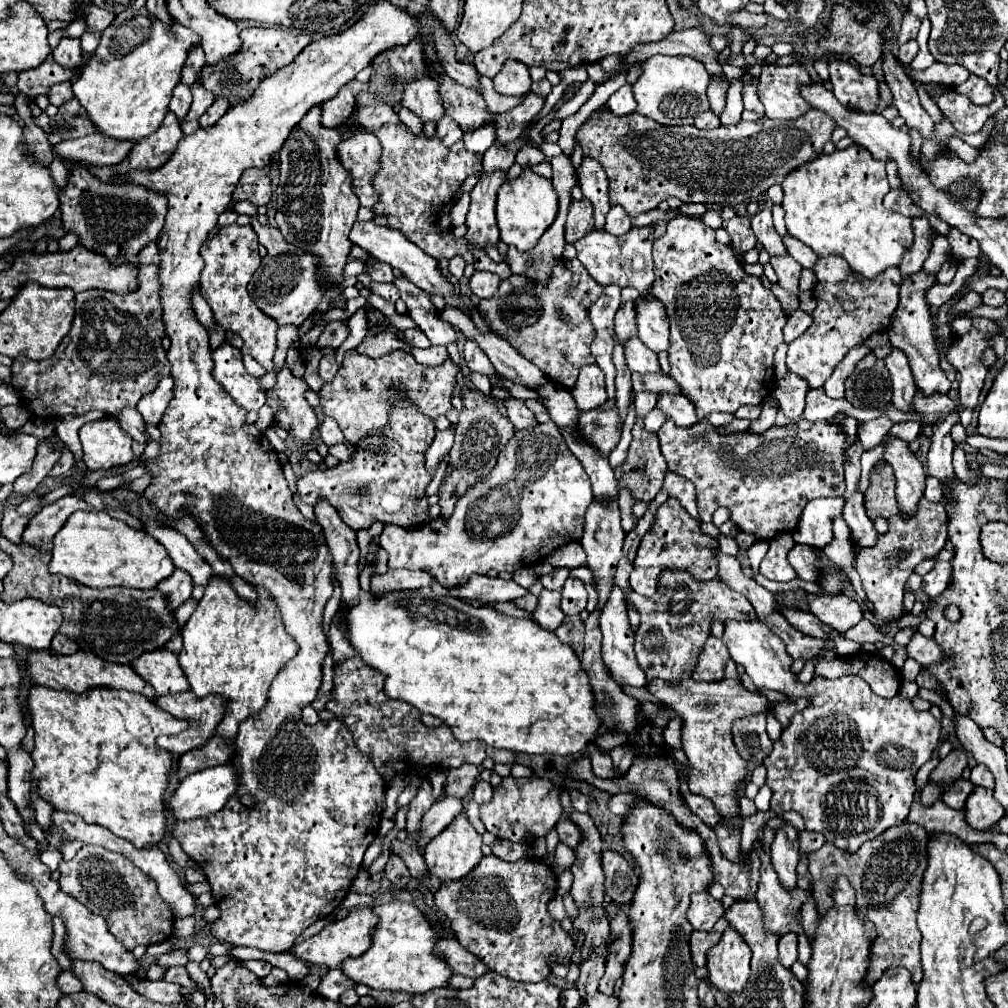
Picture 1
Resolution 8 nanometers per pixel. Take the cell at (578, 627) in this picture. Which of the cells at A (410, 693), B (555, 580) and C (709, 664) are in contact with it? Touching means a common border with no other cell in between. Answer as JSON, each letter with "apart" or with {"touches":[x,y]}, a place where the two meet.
{"A":{"touches":[566,644]},"B":"apart","C":"apart"}

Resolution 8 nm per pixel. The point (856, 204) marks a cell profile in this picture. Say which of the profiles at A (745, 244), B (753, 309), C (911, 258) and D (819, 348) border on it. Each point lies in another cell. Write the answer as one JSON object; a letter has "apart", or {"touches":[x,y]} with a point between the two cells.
{"A":"apart","B":"apart","C":{"touches":[912,241]},"D":{"touches":[854,271]}}

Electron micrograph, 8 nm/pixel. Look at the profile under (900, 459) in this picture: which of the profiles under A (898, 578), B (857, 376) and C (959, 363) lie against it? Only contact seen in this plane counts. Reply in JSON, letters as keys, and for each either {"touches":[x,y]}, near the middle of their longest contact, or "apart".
{"A":{"touches":[913,512]},"B":"apart","C":"apart"}

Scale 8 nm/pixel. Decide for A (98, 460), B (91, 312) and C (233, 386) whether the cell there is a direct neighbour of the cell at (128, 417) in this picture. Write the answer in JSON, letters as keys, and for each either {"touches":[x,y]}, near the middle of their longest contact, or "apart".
{"A":{"touches":[124,429]},"B":{"touches":[125,408]},"C":"apart"}

